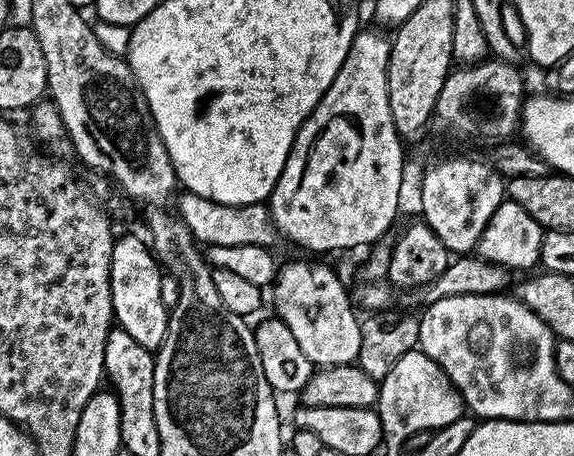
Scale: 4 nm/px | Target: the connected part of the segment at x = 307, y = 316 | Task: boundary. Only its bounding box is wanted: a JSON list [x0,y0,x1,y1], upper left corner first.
[274,259,361,368]

